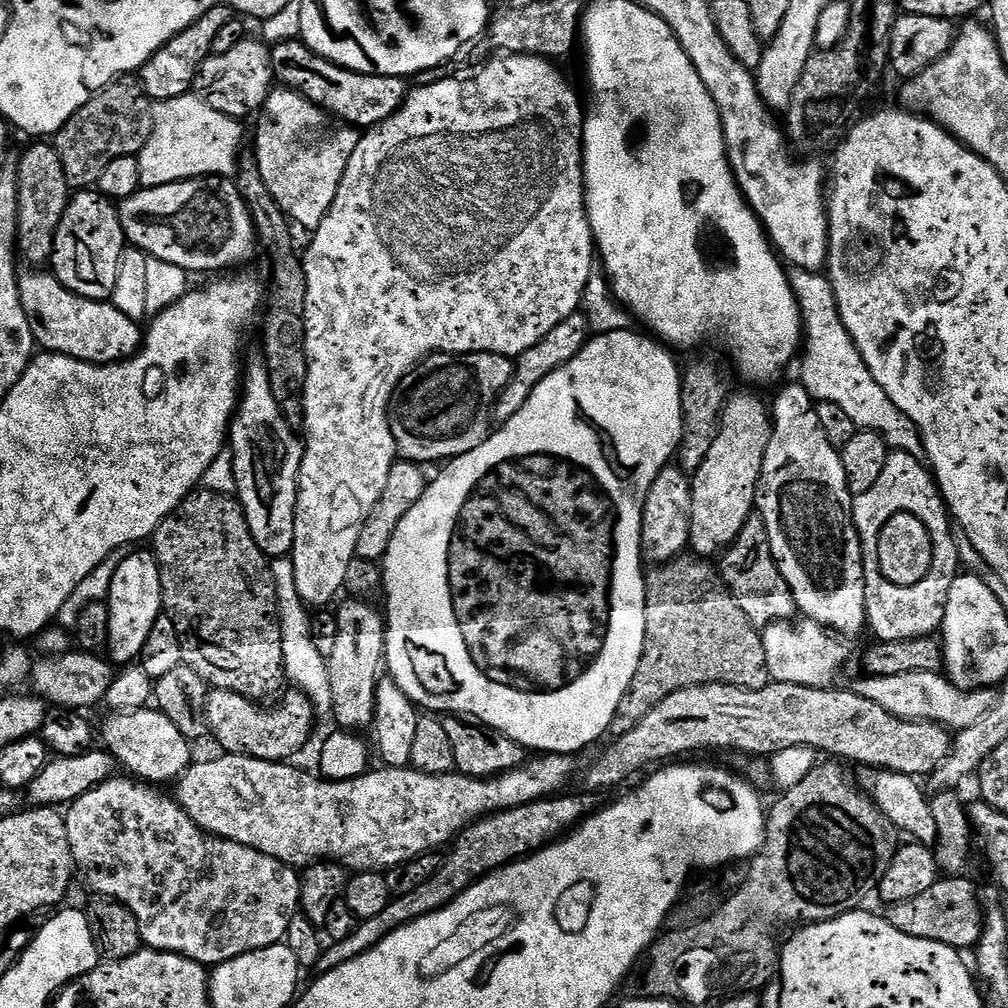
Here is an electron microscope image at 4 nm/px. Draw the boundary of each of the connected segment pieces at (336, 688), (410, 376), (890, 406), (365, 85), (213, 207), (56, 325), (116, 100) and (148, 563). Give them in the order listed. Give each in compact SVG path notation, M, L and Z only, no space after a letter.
M348 598L341 608L335 609L338 618L338 643L334 654L326 659L330 670L330 692L332 694L331 715L341 729L371 729L376 719L376 691L386 668L384 647L386 646L386 620L376 608L363 604L363 599Z
M436 352L433 356L427 356L400 379L400 385L388 403L388 421L397 453L405 460L429 466L435 460L447 462L453 456L461 456L482 446L494 428L496 398L506 390L515 369L513 357L492 352Z
M797 268L791 273L790 279L792 293L796 295L800 314L804 318L799 383L804 385L813 400L842 407L857 429L877 432L888 443L889 449L923 457L924 445L920 443L920 432L914 422L910 422L910 418L906 418L906 414L902 414L902 410L898 410L898 406L886 398L886 390L874 382L874 374L870 374L858 346L842 322L836 295L827 275Z
M299 38L275 45L271 53L275 79L283 87L295 89L337 121L357 130L367 130L393 116L404 105L410 91L409 81L405 77L375 76L343 68L311 52Z
M201 177L178 183L143 187L118 206L125 241L149 257L175 264L189 274L234 270L250 261L258 252L258 237L252 216L241 198L235 181L225 177Z
M28 271L32 272L20 276L20 301L22 310L26 310L26 318L30 322L30 330L36 343L45 353L85 360L88 364L115 364L130 359L140 351L144 342L142 328L139 328L122 309L115 308L115 303L87 300L85 296L74 294L66 286L62 286L62 282L58 282L58 278L51 271Z
M139 79L114 80L79 108L66 126L56 131L54 143L58 158L62 158L62 170L66 170L69 189L91 189L99 185L110 162L127 156L139 157L146 142L150 142L153 103Z
M140 550L129 551L126 562L118 566L106 601L110 610L106 652L111 663L116 666L127 665L139 657L142 646L146 646L146 638L150 635L150 630L154 627L156 619L161 616L164 607L160 563L151 551L136 551Z

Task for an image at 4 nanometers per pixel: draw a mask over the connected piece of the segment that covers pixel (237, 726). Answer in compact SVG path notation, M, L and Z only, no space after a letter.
M221 688L209 691L208 705L204 711L207 727L210 732L212 728L225 753L253 756L259 760L291 761L296 758L292 756L298 755L307 746L308 739L312 736L312 723L318 719L318 713L306 693L291 691L285 691L282 699L276 702L281 704L273 703L271 706Z

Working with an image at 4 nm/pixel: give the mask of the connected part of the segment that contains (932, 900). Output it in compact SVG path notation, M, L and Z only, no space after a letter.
M941 878L930 886L918 898L910 898L907 902L891 905L886 918L894 926L894 930L902 930L902 934L910 934L910 938L922 938L930 942L942 942L957 950L975 949L976 943L984 933L984 912L980 908L980 900L976 897L976 888L964 878Z

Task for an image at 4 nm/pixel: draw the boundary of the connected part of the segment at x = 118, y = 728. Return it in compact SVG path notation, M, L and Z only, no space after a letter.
M146 707L139 712L117 712L109 717L104 724L103 747L111 752L117 765L137 781L164 786L167 780L179 780L180 775L193 764L193 745L182 734L182 730L178 730L178 726L166 718L166 714Z

